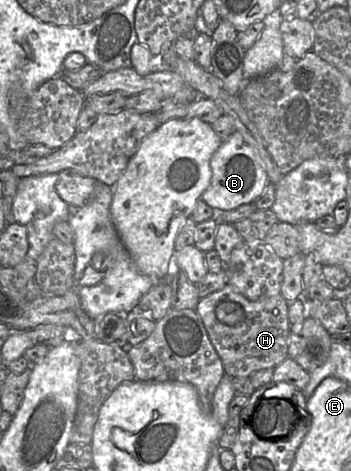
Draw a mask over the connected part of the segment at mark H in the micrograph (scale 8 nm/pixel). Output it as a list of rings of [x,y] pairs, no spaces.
[[[231,284],[201,298],[196,311],[209,338],[220,356],[225,374],[234,377],[249,377],[254,372],[275,368],[288,357],[290,324],[289,303],[277,294],[262,300],[249,300]]]

